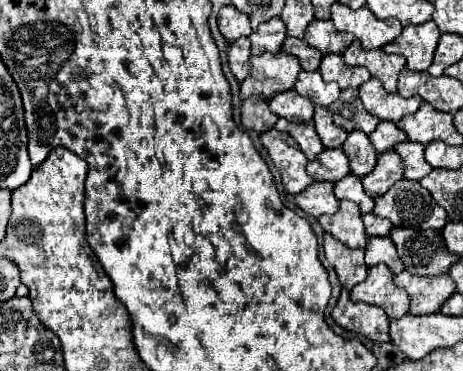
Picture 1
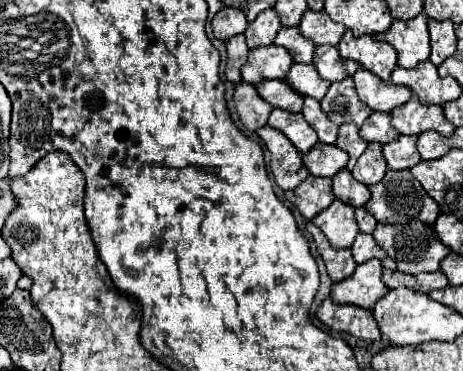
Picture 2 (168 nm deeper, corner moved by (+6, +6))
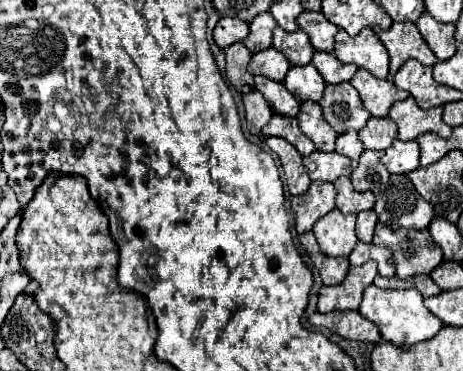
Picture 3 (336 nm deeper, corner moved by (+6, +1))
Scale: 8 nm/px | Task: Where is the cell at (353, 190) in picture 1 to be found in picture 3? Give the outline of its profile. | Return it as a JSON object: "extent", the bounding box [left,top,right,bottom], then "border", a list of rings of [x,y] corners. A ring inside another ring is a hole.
{"extent":[335,178,375,214],"border":[[[349,178],[335,180],[337,188],[337,208],[345,214],[359,214],[375,206],[375,196],[371,192],[357,192]]]}

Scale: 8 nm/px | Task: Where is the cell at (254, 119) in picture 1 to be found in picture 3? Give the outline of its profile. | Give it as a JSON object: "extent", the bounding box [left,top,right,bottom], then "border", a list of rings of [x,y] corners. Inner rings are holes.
{"extent":[243,90,273,136],"border":[[[257,90],[243,94],[243,102],[245,102],[245,114],[247,114],[247,128],[251,134],[259,136],[261,128],[271,120],[273,110],[263,98],[263,94],[259,94]]]}

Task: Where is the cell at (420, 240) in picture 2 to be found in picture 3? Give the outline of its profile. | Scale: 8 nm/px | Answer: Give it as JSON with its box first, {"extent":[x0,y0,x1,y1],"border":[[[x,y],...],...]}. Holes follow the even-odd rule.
{"extent":[373,222,443,278],"border":[[[379,222],[375,228],[373,244],[393,250],[397,278],[429,274],[443,262],[443,254],[433,242],[429,230],[391,230]]]}

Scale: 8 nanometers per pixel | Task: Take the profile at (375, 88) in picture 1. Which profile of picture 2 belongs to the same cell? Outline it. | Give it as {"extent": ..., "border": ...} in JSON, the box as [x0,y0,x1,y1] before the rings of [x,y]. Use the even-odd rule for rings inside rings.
{"extent":[353,69,411,113],"border":[[[359,69],[353,75],[355,89],[359,99],[369,105],[373,111],[391,113],[391,109],[407,103],[411,99],[411,89],[405,85],[393,85],[381,81],[377,75],[373,75],[367,69]]]}

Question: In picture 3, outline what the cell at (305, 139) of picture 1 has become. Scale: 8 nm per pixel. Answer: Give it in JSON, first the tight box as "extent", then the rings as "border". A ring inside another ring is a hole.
{"extent":[261,114,315,156],"border":[[[275,114],[271,118],[271,122],[267,126],[263,126],[261,130],[261,136],[267,138],[267,136],[281,136],[285,138],[287,142],[291,142],[303,156],[309,156],[311,152],[315,152],[315,144],[301,132],[299,124],[295,118],[285,118],[281,114]]]}

